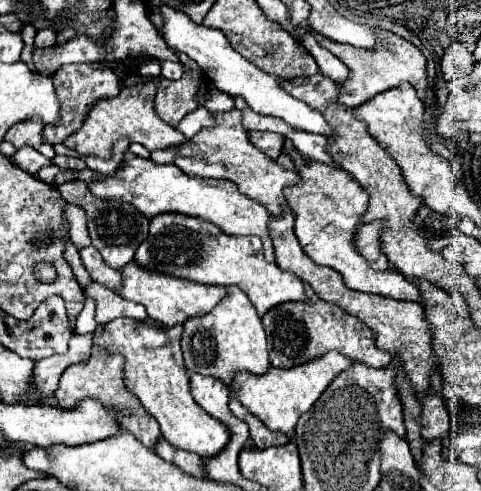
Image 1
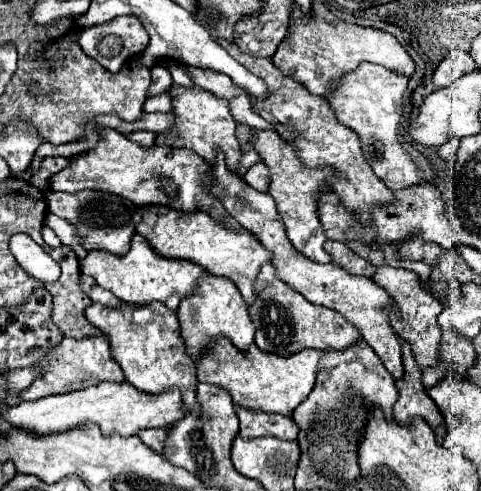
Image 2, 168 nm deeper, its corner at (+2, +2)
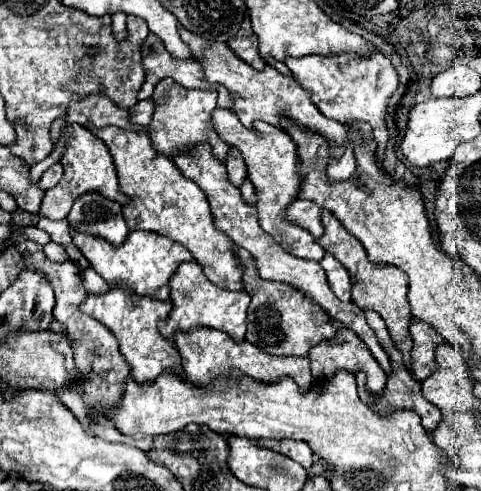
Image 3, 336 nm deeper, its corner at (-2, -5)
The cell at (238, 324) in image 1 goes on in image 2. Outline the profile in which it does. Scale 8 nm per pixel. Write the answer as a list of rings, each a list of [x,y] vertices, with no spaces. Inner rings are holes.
[[[206,274],[200,284],[198,292],[194,296],[188,296],[180,302],[180,308],[176,312],[180,320],[180,336],[186,344],[186,352],[192,360],[200,360],[206,350],[220,338],[228,338],[238,350],[246,352],[256,336],[256,328],[248,316],[248,304],[244,302],[242,294],[234,286],[232,280]]]

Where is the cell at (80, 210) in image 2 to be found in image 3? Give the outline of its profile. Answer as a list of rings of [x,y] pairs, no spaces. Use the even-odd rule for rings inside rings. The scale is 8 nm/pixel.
[[[100,193],[80,195],[68,213],[68,223],[82,233],[102,237],[112,245],[120,245],[128,235],[122,207]]]

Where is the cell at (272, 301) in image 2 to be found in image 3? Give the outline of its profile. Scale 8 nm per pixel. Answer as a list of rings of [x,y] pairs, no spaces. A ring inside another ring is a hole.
[[[236,245],[236,259],[244,259],[244,291],[252,299],[246,319],[248,325],[246,341],[254,343],[256,347],[260,347],[270,355],[306,357],[310,347],[336,335],[336,329],[326,319],[326,315],[320,313],[320,307],[316,307],[316,303],[312,303],[302,291],[298,291],[288,283],[274,283],[260,279],[252,263],[252,255],[238,245]]]

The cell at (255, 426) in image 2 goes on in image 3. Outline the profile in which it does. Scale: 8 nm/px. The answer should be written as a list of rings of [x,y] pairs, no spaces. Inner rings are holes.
[[[258,439],[258,445],[268,447],[268,449],[276,451],[276,453],[282,453],[282,455],[290,457],[292,461],[300,463],[306,471],[314,463],[310,447],[306,443],[302,443],[302,441],[296,441],[296,439]]]

